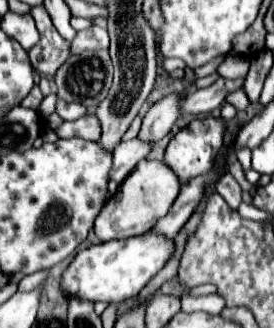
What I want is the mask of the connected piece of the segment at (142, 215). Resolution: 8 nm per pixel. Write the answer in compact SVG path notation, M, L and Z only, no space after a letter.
M143 159L135 171L119 185L117 193L109 199L109 203L101 209L101 213L95 219L95 235L101 241L109 239L129 239L147 233L153 229L153 225L167 215L171 205L175 203L177 195L181 191L179 177L163 163L153 159Z

